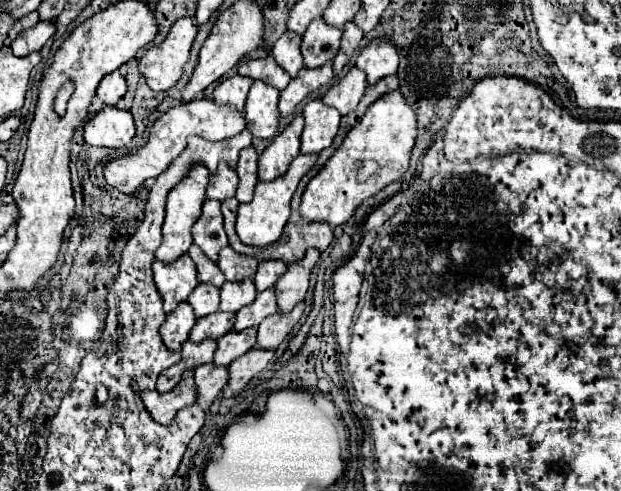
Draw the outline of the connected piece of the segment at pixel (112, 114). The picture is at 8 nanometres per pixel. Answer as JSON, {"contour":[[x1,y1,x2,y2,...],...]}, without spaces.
{"contour":[[104,107,84,125,84,141,94,147,120,149,126,147,136,135,136,125,130,111]]}

